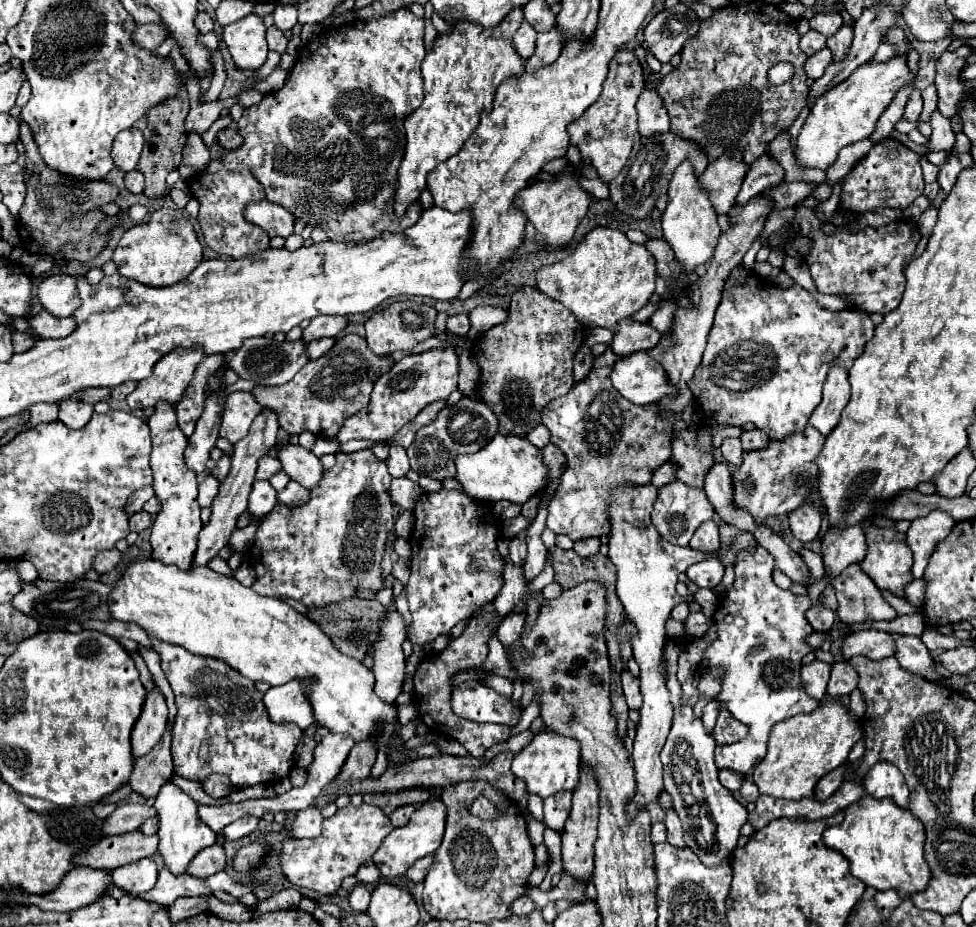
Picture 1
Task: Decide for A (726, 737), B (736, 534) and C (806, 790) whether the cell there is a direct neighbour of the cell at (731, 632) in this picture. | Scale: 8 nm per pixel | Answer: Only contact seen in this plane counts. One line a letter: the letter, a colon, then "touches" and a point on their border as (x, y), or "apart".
A: touches (737, 720)
B: touches (745, 551)
C: touches (773, 727)

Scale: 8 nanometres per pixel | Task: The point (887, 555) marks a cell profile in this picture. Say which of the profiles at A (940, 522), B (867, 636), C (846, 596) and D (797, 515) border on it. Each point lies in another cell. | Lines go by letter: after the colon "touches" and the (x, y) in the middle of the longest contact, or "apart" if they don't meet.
A: touches (912, 555)
B: apart
C: touches (869, 577)
D: apart

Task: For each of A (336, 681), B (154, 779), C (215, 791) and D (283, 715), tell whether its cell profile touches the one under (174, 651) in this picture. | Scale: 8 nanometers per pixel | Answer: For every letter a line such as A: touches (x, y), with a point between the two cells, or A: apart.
A: touches (205, 656)
B: touches (170, 750)
C: touches (220, 774)
D: touches (278, 722)

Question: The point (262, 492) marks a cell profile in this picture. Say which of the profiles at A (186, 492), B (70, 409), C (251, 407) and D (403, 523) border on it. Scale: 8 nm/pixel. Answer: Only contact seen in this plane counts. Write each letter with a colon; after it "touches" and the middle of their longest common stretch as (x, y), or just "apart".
A: apart
B: apart
C: apart
D: apart

